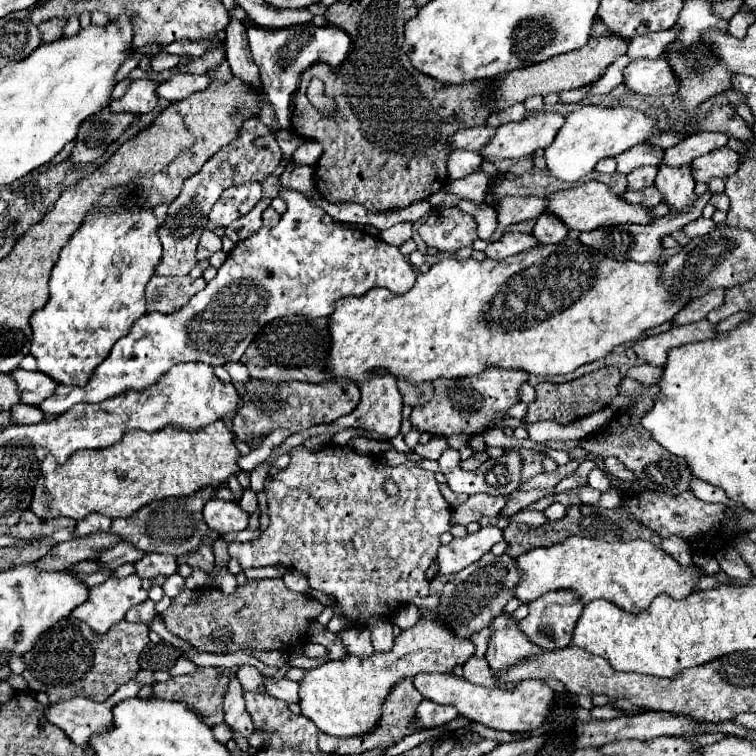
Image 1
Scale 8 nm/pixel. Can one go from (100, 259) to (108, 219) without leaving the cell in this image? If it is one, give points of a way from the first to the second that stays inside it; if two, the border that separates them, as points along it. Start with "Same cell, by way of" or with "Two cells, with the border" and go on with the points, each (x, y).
Same cell, by way of (108, 239)

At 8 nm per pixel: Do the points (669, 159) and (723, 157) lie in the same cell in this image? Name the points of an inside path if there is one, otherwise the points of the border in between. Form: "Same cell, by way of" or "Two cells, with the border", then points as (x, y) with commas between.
Two cells, with the border (690, 165), (696, 158), (699, 158), (704, 154), (708, 154), (708, 152), (711, 152), (712, 150), (722, 148), (722, 146), (727, 146)

